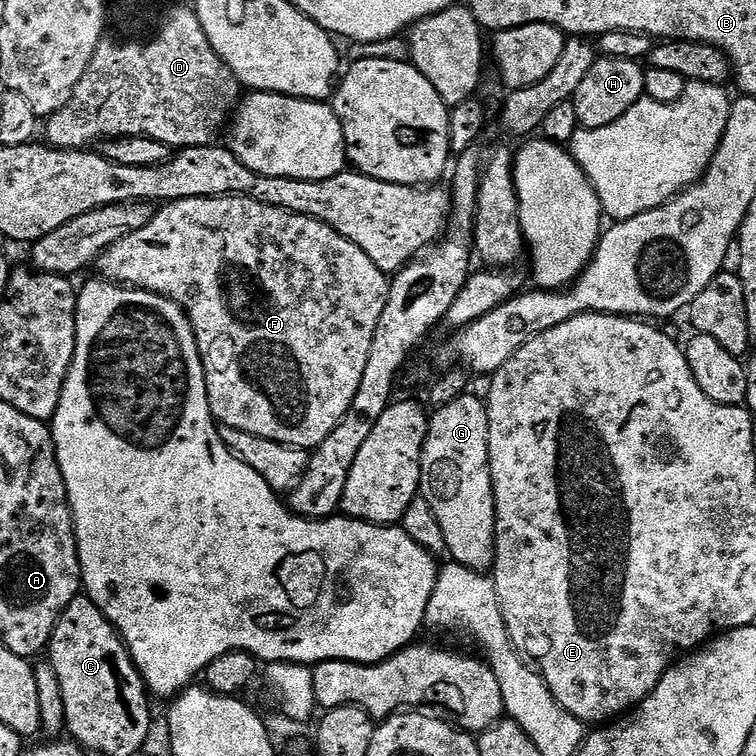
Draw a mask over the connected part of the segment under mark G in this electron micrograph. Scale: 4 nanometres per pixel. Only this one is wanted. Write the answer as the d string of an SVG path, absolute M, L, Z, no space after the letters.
M465 394L431 413L426 442L420 451L419 495L430 502L430 510L442 526L447 555L457 564L487 573L496 557L496 499L488 465L485 401Z

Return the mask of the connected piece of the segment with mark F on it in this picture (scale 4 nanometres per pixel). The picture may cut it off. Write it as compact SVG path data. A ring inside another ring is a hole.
M207 196L206 198L186 198L163 205L155 213L150 226L142 226L130 238L114 242L100 255L99 275L103 279L129 288L141 288L143 292L157 292L159 296L170 298L188 316L190 326L196 335L200 357L206 374L206 394L210 398L210 410L225 428L233 428L258 438L270 438L274 442L289 444L295 448L314 450L342 422L344 415L352 408L354 394L362 386L362 374L366 371L366 361L370 359L370 345L374 342L374 330L378 330L378 318L386 310L389 277L354 242L334 231L329 224L323 224L313 216L303 216L282 210L278 206L266 206L253 196Z

